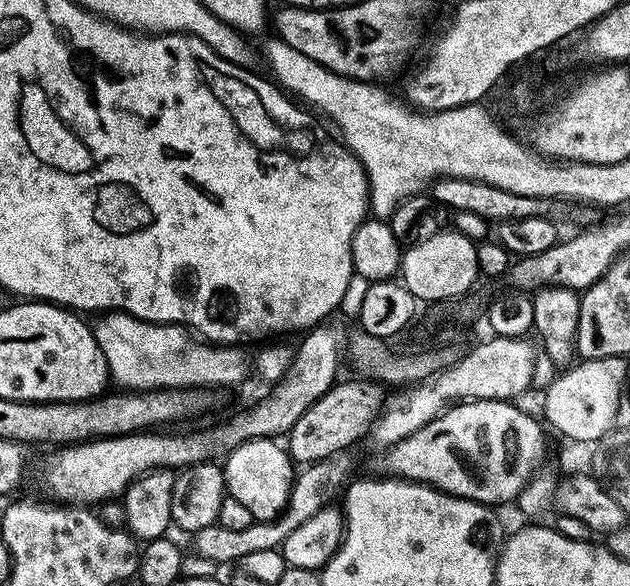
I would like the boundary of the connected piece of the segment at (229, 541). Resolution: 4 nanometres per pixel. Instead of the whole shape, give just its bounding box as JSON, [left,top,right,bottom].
[193,452,351,565]

